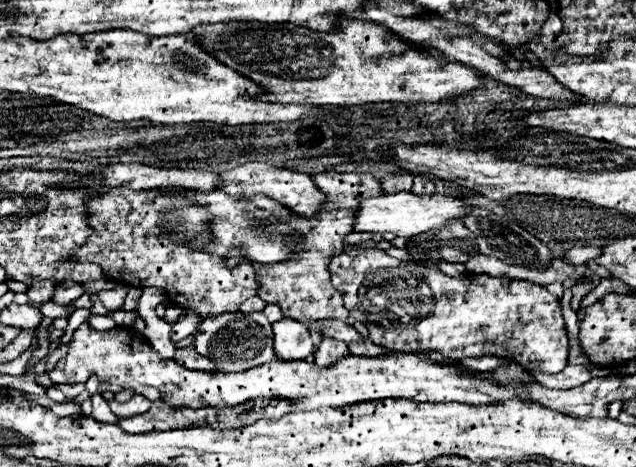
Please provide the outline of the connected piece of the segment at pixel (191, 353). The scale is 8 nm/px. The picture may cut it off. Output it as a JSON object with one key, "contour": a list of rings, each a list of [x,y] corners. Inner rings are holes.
{"contour":[[[192,345],[186,347],[186,349],[176,349],[176,357],[174,359],[176,359],[176,363],[180,363],[182,367],[192,369],[192,371],[210,371],[210,373],[218,371],[216,365],[208,357],[196,353],[196,349]]]}

